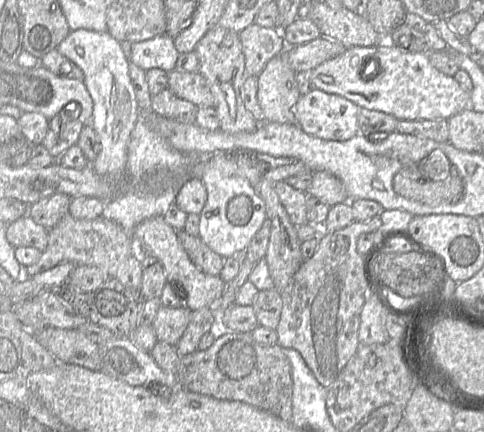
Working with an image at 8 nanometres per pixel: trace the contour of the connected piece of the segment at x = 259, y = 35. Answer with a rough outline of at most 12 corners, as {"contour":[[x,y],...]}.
{"contour":[[278,28],[238,34],[248,76],[288,47]]}

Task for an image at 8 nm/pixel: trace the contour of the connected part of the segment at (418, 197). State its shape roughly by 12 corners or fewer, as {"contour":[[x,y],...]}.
{"contour":[[451,166],[443,182],[396,174],[393,190],[430,207],[462,198],[462,180]]}

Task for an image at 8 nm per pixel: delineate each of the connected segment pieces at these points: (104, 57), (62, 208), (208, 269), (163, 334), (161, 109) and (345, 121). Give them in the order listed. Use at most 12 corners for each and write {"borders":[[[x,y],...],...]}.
{"borders":[[[71,31],[57,49],[83,71],[98,175],[126,176],[140,116],[121,43]],[[59,193],[29,206],[28,216],[46,229],[69,211],[71,197]],[[184,230],[177,237],[192,262],[219,276],[224,258],[199,236]],[[160,306],[157,340],[176,346],[190,320],[187,307]],[[168,88],[152,96],[151,110],[182,123],[195,123],[198,107]],[[314,88],[295,122],[308,135],[346,141],[359,134],[358,106]]]}

